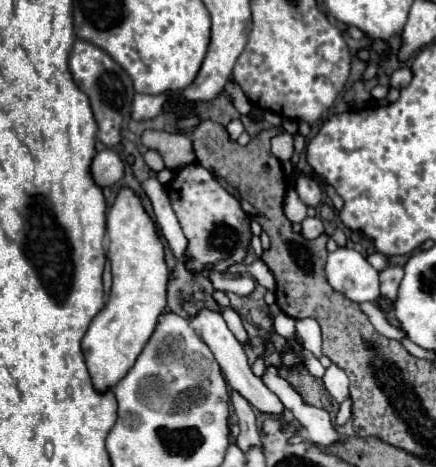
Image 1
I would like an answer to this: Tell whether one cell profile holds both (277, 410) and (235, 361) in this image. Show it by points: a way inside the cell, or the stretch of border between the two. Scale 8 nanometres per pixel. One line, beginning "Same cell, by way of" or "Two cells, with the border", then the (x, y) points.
Same cell, by way of (249, 391)

